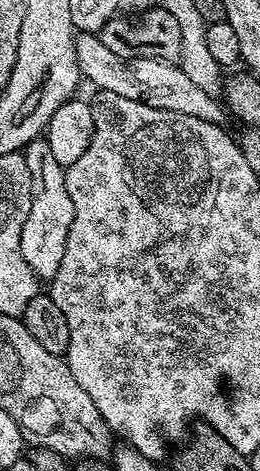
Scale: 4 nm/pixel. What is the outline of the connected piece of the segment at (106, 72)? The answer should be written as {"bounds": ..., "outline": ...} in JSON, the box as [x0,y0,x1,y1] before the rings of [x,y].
{"bounds":[74,32,226,124],"outline":[[[79,32],[75,36],[74,48],[76,49],[77,67],[81,71],[82,78],[90,81],[98,91],[119,94],[132,101],[140,101],[142,104],[151,106],[154,109],[163,109],[168,112],[183,113],[188,116],[197,117],[201,120],[208,120],[209,123],[223,124],[226,118],[225,110],[221,102],[204,89],[197,88],[189,76],[171,60],[159,59],[155,56],[142,56],[140,58],[124,58],[113,53],[108,45],[104,45],[101,36],[95,32]]]}

